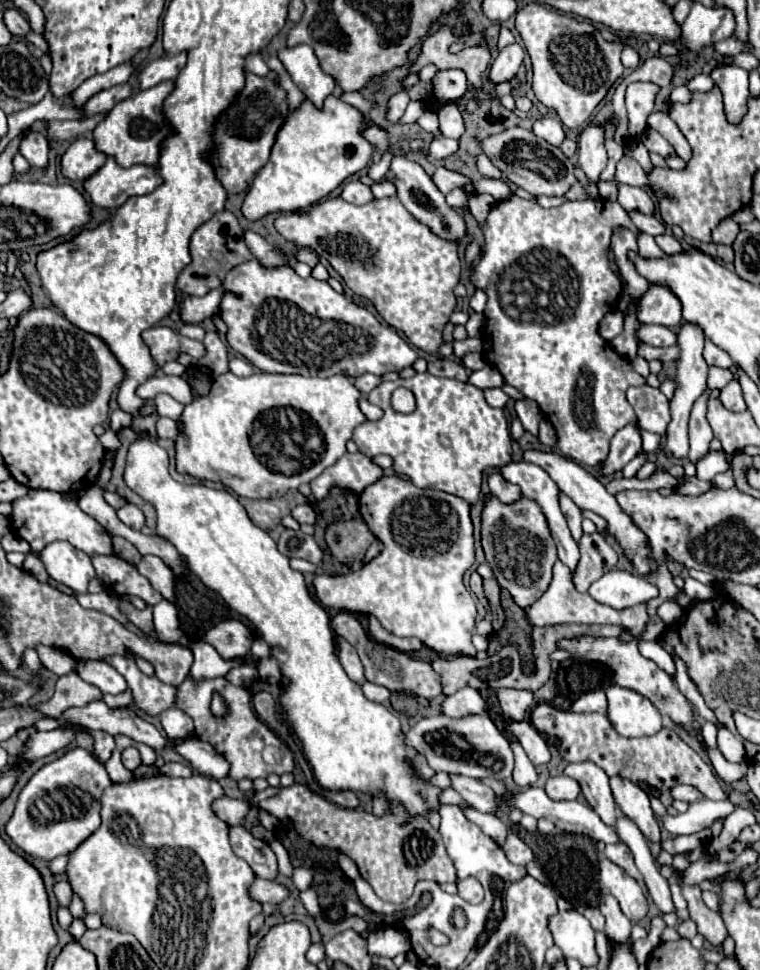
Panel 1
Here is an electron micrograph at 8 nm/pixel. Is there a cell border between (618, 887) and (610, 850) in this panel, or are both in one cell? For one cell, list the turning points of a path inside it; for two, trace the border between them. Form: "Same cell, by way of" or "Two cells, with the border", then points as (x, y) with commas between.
Two cells, with the border (602, 855), (613, 861), (614, 864), (619, 865), (621, 869), (625, 870), (627, 875), (633, 877), (640, 884)

